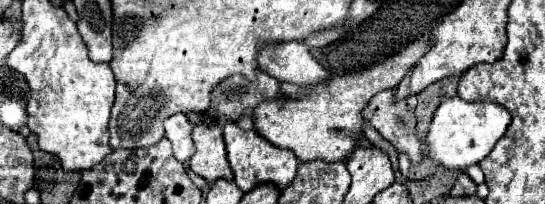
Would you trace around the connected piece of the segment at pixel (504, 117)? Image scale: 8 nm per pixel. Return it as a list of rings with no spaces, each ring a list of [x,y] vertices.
[[[458,96],[448,98],[438,106],[434,120],[430,124],[430,132],[426,138],[428,156],[436,164],[446,166],[448,170],[466,170],[468,166],[478,164],[492,152],[494,144],[508,130],[508,124],[510,124],[510,112],[496,102],[488,100],[466,102]]]

